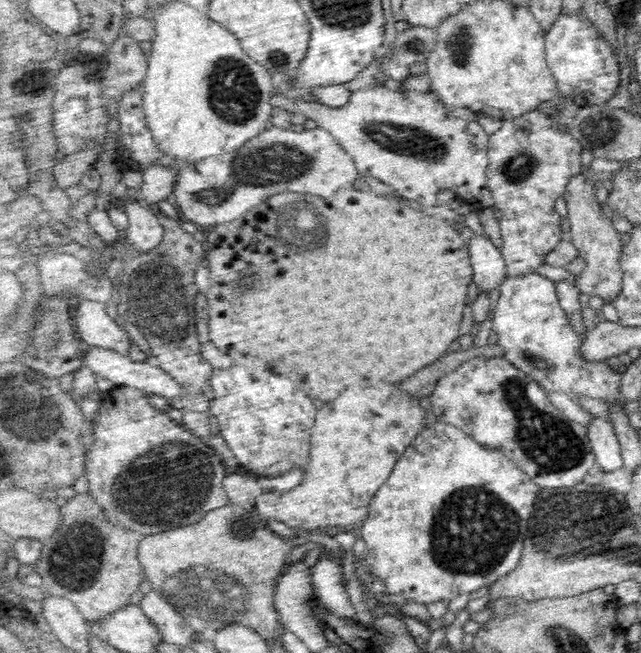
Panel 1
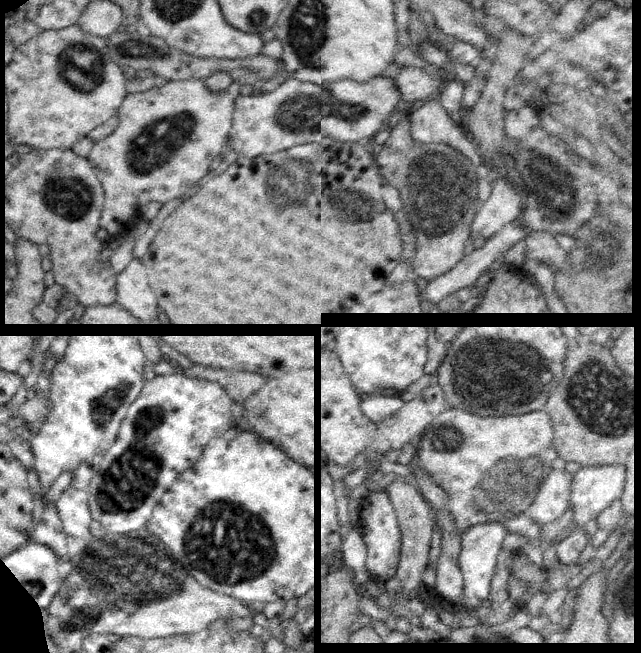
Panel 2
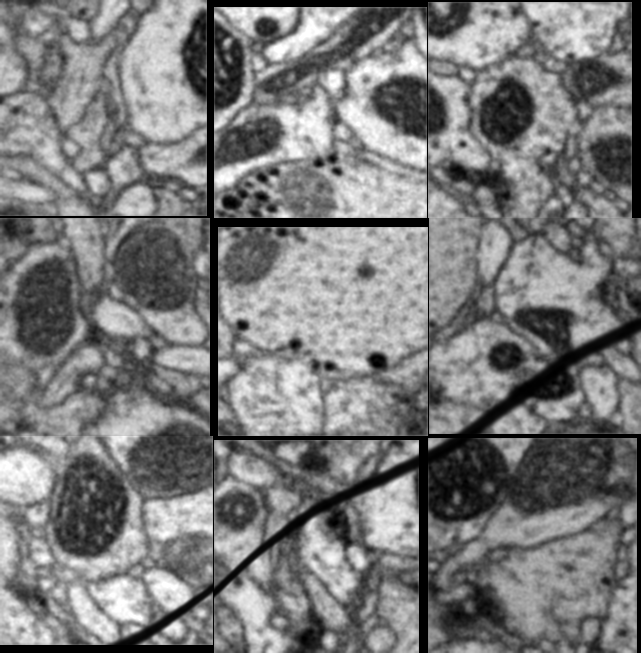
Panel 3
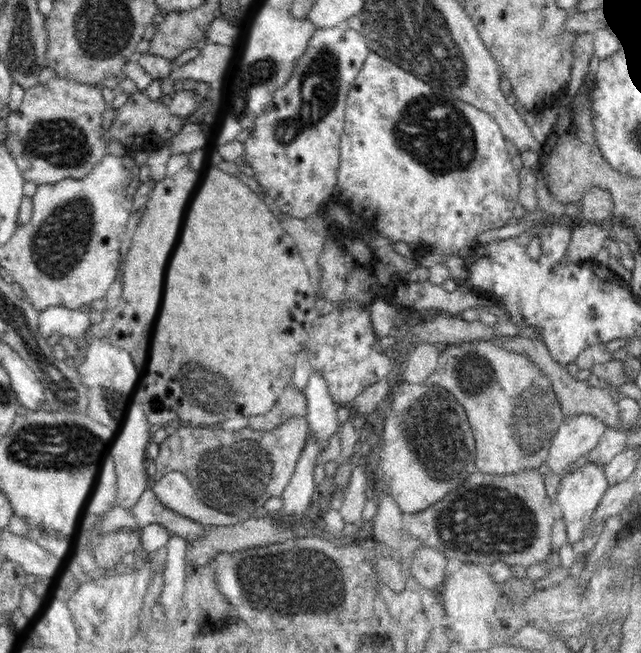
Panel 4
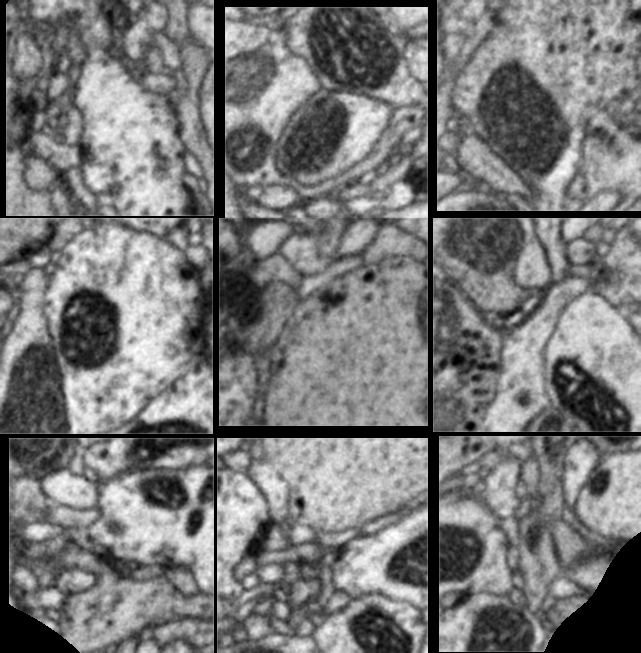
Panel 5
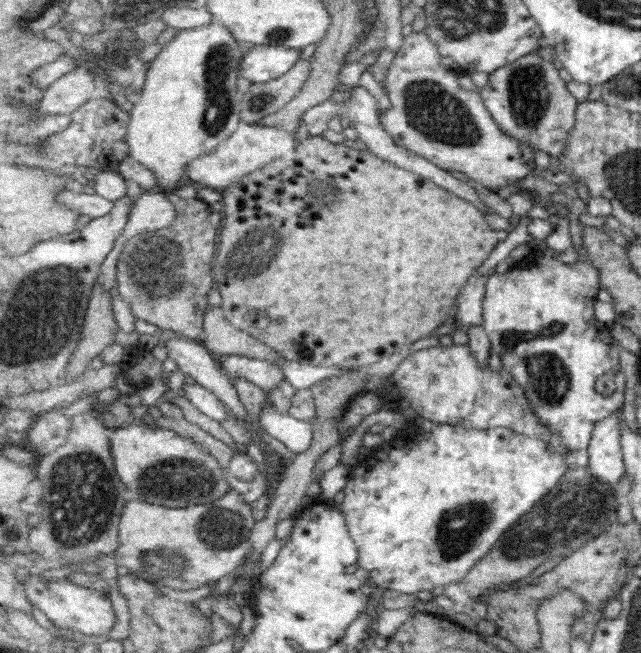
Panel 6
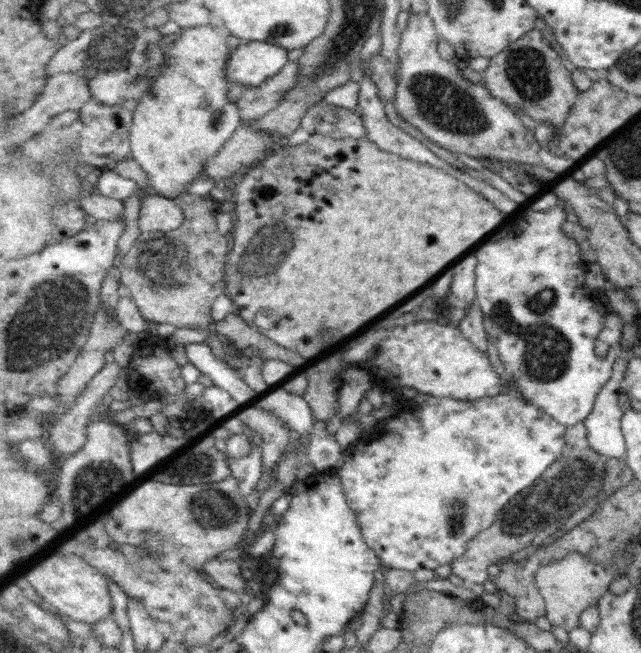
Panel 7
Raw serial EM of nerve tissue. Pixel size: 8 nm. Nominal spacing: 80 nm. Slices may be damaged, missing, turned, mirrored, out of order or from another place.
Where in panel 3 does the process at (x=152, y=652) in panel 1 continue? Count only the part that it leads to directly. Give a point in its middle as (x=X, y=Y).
(x=127, y=598)

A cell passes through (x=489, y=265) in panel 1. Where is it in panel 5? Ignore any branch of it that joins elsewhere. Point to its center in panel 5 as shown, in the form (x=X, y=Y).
(x=272, y=488)

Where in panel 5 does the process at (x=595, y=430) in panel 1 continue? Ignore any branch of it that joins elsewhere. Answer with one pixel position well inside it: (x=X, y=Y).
(x=61, y=488)

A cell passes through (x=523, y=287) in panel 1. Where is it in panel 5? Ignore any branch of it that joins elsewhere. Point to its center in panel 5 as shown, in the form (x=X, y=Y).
(x=208, y=522)

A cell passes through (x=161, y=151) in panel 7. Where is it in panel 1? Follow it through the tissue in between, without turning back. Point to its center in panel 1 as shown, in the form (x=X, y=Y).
(x=203, y=98)

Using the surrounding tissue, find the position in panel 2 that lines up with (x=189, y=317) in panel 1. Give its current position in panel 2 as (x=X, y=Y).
(x=417, y=218)

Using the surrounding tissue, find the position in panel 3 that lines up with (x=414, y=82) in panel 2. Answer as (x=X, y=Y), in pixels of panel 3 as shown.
(x=131, y=155)

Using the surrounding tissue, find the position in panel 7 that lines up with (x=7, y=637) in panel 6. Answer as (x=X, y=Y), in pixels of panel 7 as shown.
(x=6, y=615)

